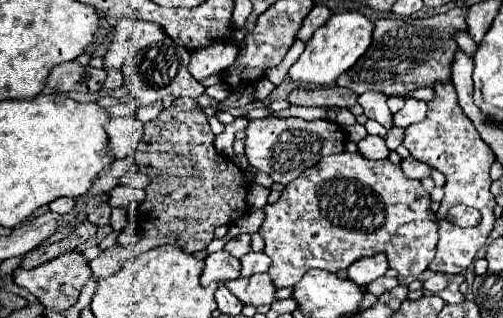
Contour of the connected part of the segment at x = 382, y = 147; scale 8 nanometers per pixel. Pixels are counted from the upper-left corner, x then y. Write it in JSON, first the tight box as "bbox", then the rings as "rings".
{"bbox":[357,135,389,159],"rings":[[[367,135],[365,139],[361,139],[357,143],[357,151],[365,159],[387,159],[389,157],[389,149],[387,149],[385,141],[381,137],[375,137],[375,135]]]}

